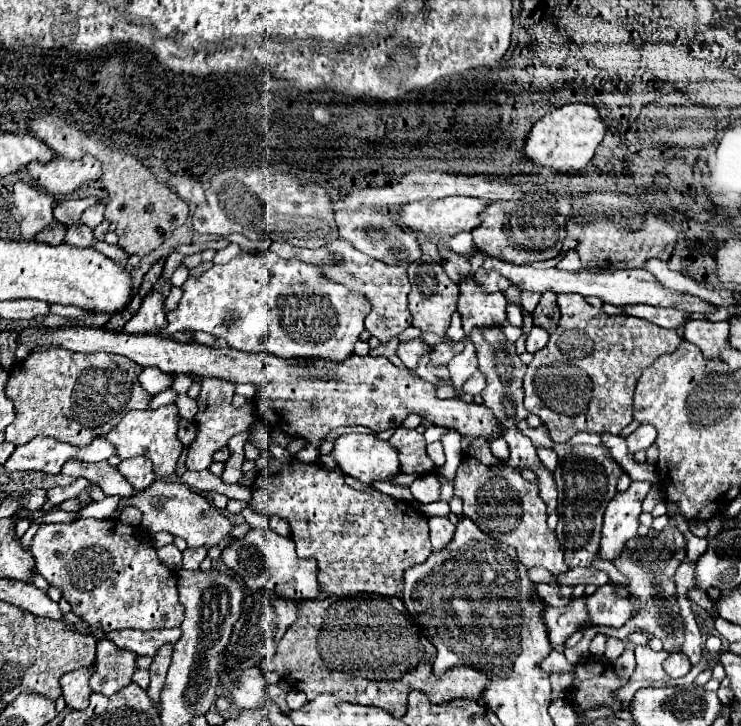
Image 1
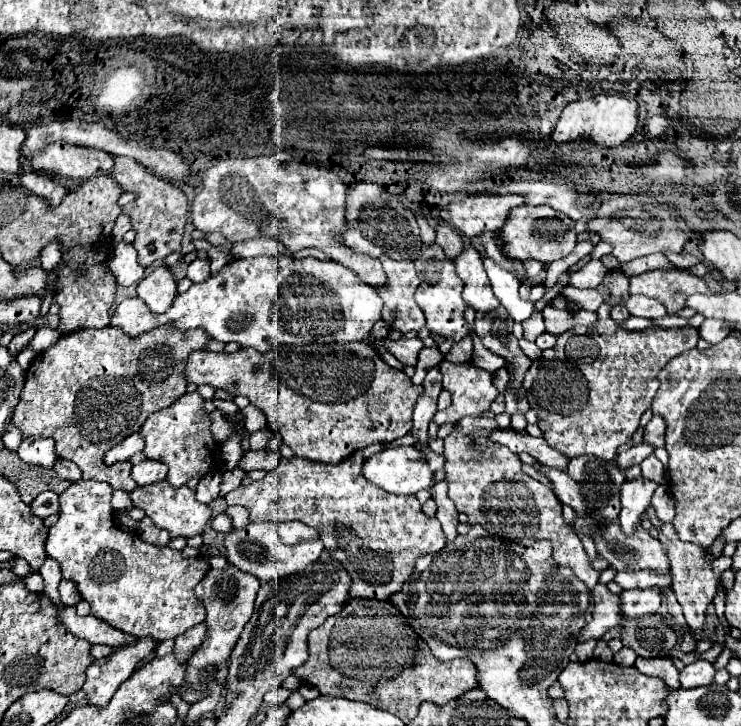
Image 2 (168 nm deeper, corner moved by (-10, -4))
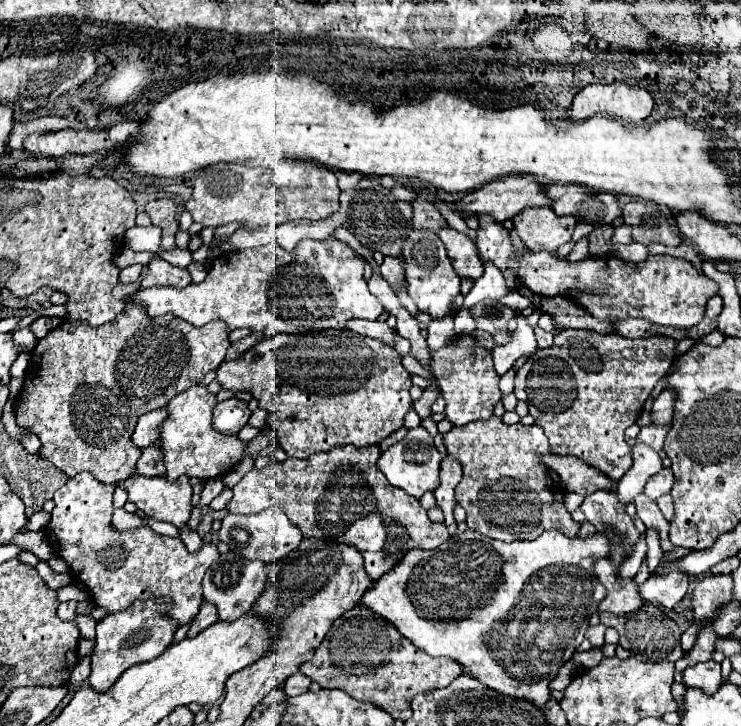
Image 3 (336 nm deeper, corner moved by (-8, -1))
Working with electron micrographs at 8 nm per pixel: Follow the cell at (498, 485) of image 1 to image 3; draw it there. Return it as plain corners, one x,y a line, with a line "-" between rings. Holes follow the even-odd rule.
492,417
486,421
468,423
464,427
452,427
448,433
442,433
446,451
450,457
458,459
462,465
462,481
456,487
456,501
466,509
468,517
466,523
470,529
480,531
482,535
488,535
492,539
502,541
514,541
514,539
536,539
548,529
558,529
564,535
576,537
580,525
570,517
570,513
564,509
564,495
554,489
554,481
546,475
546,467
536,459
538,453
550,453
548,439
540,425
506,425
502,419

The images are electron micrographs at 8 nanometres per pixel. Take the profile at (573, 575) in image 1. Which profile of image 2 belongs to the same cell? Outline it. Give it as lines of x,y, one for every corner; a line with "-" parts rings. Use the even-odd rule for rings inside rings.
638,570
638,572
618,572
614,578
616,584
620,584
624,590
628,588
670,588
672,576
670,574
658,574
654,570

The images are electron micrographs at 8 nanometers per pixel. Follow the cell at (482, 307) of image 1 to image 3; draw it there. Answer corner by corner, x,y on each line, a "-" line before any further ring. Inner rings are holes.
452,227
442,229
438,233
438,237
446,245
446,251
448,251
448,257
452,261
454,271
462,279
468,279
472,283
478,281
482,277
482,273
484,273
484,267
482,267
482,261
478,257
478,251
476,251
474,243
470,241
470,237
464,235
464,233
454,231

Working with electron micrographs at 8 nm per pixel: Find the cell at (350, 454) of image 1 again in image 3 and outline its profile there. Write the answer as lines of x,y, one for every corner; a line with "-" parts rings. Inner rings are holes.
416,427
416,429
410,429
402,441
398,441
386,453
380,455
378,469
384,473
384,477
388,479
388,483
392,487
404,489
412,497
420,499
424,495
424,491
434,491
438,487
438,483
440,483
440,479
438,479
440,461
442,461
442,457
436,451
434,441
428,435
428,431
424,427

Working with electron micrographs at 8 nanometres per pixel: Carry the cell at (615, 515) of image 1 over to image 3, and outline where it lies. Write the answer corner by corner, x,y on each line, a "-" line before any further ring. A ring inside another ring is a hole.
636,443
632,447
632,459
634,459
634,465
628,469
628,473
616,485
616,495
618,495
620,503
624,503
624,505
632,503
634,497
644,491
646,481
662,469
662,455
656,453
654,449
650,449
648,445

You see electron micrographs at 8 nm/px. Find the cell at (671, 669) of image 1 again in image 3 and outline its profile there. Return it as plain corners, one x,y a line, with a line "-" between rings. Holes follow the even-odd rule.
710,659
708,663
698,663
696,667
688,667
682,671
682,679
686,687
700,687
708,695
712,695
722,685
720,663

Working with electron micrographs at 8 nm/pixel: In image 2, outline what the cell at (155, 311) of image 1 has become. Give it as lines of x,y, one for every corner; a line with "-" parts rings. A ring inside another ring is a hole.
156,266
146,278
138,282
138,296
146,302
146,306
160,314
170,308
170,302
178,294
178,282
168,266

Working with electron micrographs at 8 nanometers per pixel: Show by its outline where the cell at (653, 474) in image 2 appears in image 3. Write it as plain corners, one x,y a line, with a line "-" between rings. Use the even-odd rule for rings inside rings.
662,469
658,471
656,475
652,475
652,479
646,483
646,489
644,489
644,495
648,495
650,499
658,499
660,495
664,493
670,493
672,489
672,483
674,483
674,475
670,469

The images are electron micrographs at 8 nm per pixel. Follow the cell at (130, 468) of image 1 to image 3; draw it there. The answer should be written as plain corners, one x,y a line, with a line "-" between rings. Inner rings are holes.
150,445
146,449
142,449
142,457
136,463
136,473
146,475
146,477
158,477
164,475
164,461
162,461
162,453
158,447

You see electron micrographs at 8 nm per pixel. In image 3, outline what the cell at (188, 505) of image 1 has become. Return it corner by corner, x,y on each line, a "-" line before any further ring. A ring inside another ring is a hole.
132,475
122,487
128,491
128,501
136,503
146,517
166,521
182,529
192,513
192,489
188,477
180,477
176,483
168,483
162,477

